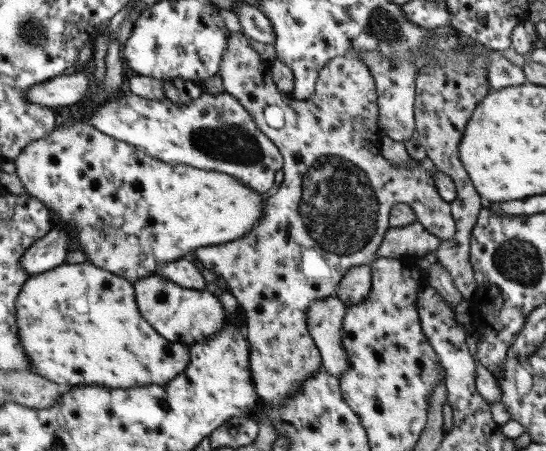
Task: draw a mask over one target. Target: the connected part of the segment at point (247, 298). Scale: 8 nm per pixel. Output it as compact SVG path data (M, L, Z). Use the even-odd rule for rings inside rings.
M231 31L229 37L227 37L227 49L221 57L220 69L217 75L221 77L221 84L223 84L223 91L229 93L229 95L237 98L237 102L245 108L245 111L249 112L251 120L255 122L257 129L265 134L279 150L279 154L282 157L282 172L283 180L277 187L277 190L273 195L265 197L261 202L260 216L257 220L257 224L247 232L247 234L222 244L213 244L212 246L198 247L190 254L192 259L195 259L201 267L205 267L207 271L211 271L216 276L221 277L226 284L225 291L228 291L238 303L239 310L245 321L244 338L248 341L248 366L250 367L252 384L254 385L254 391L261 400L264 401L264 405L269 407L275 407L275 410L279 410L279 407L283 405L283 400L293 395L295 389L299 389L299 386L305 379L313 377L319 367L322 367L321 356L317 346L313 343L309 332L307 332L307 307L309 303L316 301L317 299L323 299L323 297L333 296L336 293L337 283L339 279L343 277L343 273L351 267L370 265L375 260L375 251L385 235L385 231L389 229L388 217L392 211L395 203L406 203L408 207L417 216L417 221L427 230L429 233L437 236L437 238L446 241L455 233L455 223L450 215L450 203L441 199L441 196L437 194L435 190L435 182L433 182L433 176L431 176L431 170L427 168L427 161L411 160L411 166L397 166L397 164L391 164L387 162L383 156L381 156L381 141L382 135L379 133L379 126L377 126L377 92L375 92L375 81L369 72L369 69L359 60L359 58L353 58L347 56L337 56L327 60L324 67L321 67L317 80L315 81L314 91L309 99L299 101L293 99L292 96L281 96L278 91L275 91L273 87L265 87L263 77L268 72L269 64L267 61L261 59L259 55L251 48L249 44L249 38ZM267 105L276 105L283 111L284 125L279 129L274 129L265 123L263 119L263 109Z

